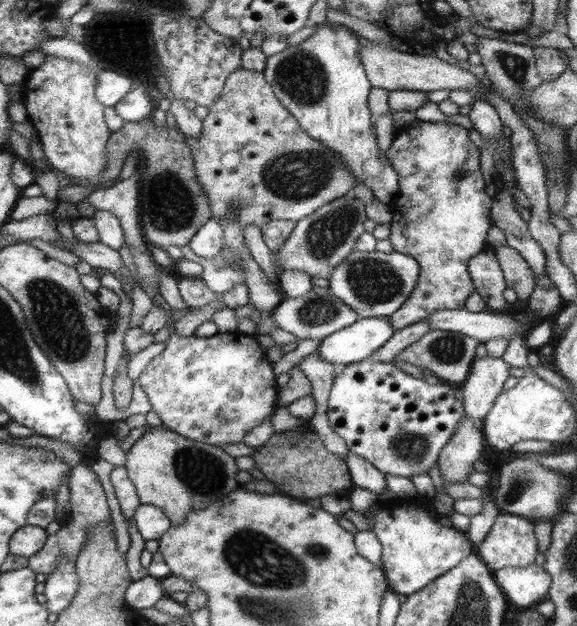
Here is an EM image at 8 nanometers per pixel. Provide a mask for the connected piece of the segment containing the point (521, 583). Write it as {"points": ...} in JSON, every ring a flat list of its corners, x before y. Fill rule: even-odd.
{"points":[[534,563,526,567,506,566,497,569,494,578,512,606,525,609,533,608,544,601,552,583,549,573]]}

